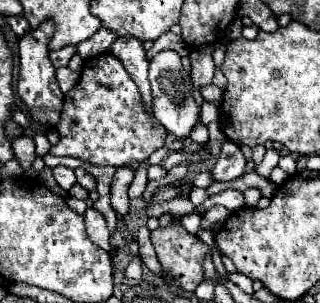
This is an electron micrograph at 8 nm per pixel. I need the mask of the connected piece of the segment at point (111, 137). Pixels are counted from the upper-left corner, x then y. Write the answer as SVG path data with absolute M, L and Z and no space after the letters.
M101 53L85 61L77 85L65 95L57 131L61 139L51 147L51 153L111 167L143 161L155 149L163 147L165 141L165 129L143 109L137 85L127 75L123 63L111 53Z

